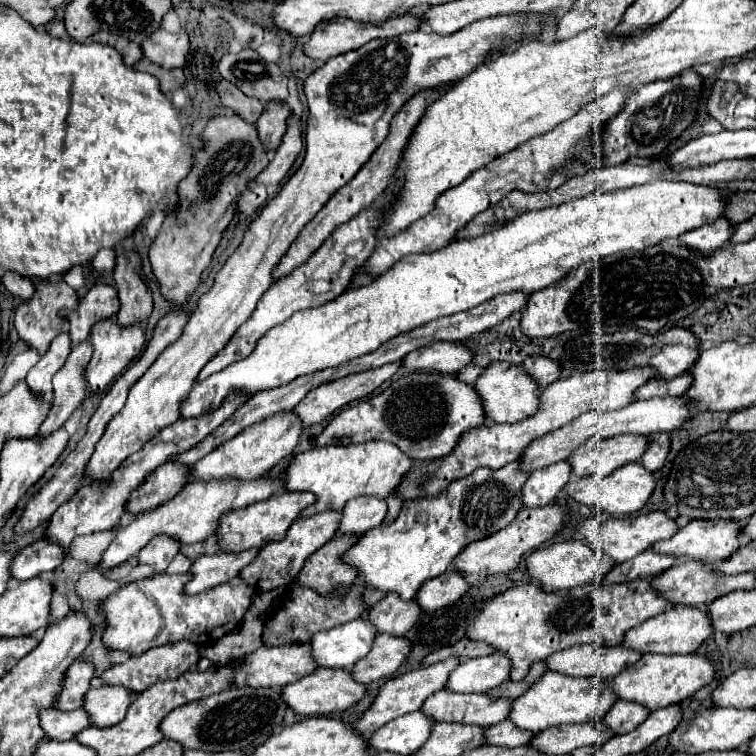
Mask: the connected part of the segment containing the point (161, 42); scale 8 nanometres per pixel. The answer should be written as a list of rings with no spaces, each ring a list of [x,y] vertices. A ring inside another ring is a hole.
[[[157,29],[155,33],[151,33],[151,37],[145,37],[145,41],[141,43],[141,49],[149,61],[165,69],[175,69],[185,65],[189,39],[185,31],[169,33],[165,29]]]

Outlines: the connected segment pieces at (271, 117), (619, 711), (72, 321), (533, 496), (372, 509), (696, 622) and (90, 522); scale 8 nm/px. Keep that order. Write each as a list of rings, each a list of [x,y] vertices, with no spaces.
[[[269,101],[265,105],[263,115],[257,121],[257,129],[259,129],[259,137],[263,141],[263,145],[269,151],[275,151],[285,135],[285,123],[289,117],[289,107],[283,101]]]
[[[617,701],[611,707],[611,711],[603,717],[603,721],[613,733],[621,735],[639,727],[639,723],[643,723],[649,717],[649,713],[649,709],[643,709],[643,705],[635,701]]]
[[[97,283],[91,287],[91,291],[79,301],[79,307],[75,311],[65,311],[65,319],[69,323],[69,335],[71,343],[79,345],[89,337],[91,327],[101,321],[109,319],[119,311],[119,299],[117,291],[111,285]]]
[[[557,461],[551,467],[537,469],[523,485],[523,505],[537,507],[551,503],[555,495],[567,485],[569,475],[571,475],[569,461]]]
[[[355,497],[343,507],[339,533],[365,533],[387,517],[387,503],[379,497]]]
[[[673,605],[665,609],[663,613],[647,619],[645,623],[633,627],[625,639],[623,645],[637,649],[641,653],[695,653],[703,641],[707,641],[713,633],[713,625],[709,619],[709,613],[699,607],[681,607]]]
[[[231,393],[231,397],[227,397],[227,401],[223,401],[223,405],[219,409],[215,409],[215,413],[203,413],[203,417],[193,417],[193,419],[181,417],[179,421],[175,421],[175,425],[169,425],[167,429],[163,429],[163,433],[159,433],[159,437],[153,437],[151,441],[147,441],[147,445],[139,453],[133,453],[131,457],[127,457],[127,461],[123,461],[123,465],[119,465],[119,469],[115,469],[115,473],[111,475],[111,481],[101,481],[99,493],[95,493],[95,485],[83,485],[81,489],[77,489],[75,495],[71,495],[71,499],[67,503],[63,503],[49,519],[49,527],[47,527],[49,539],[55,541],[57,545],[69,549],[71,541],[77,535],[89,535],[89,533],[113,529],[115,523],[125,515],[123,509],[127,507],[127,497],[131,495],[131,489],[137,489],[139,485],[143,485],[143,481],[159,465],[167,463],[171,457],[177,457],[177,455],[185,453],[187,449],[193,449],[199,441],[203,441],[203,437],[207,437],[223,421],[227,421],[227,417],[231,417],[231,413],[235,413],[247,399],[249,397],[243,397],[243,393]]]

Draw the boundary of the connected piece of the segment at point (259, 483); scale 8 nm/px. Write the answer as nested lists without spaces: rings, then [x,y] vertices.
[[[261,477],[255,481],[195,481],[195,483],[187,485],[175,499],[159,505],[151,513],[139,515],[127,527],[121,527],[117,537],[111,541],[109,549],[101,555],[101,569],[113,569],[113,567],[125,563],[127,559],[135,557],[159,533],[177,537],[181,543],[205,541],[205,537],[215,533],[215,525],[219,525],[219,517],[223,513],[243,509],[257,501],[265,501],[279,489],[283,489],[281,477],[275,477],[275,479]]]

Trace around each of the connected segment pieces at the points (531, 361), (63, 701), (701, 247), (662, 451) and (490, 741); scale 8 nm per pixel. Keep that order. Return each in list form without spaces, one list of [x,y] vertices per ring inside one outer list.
[[[529,355],[525,361],[523,361],[523,369],[537,379],[537,383],[541,387],[557,381],[561,377],[561,369],[559,369],[559,363],[555,359],[549,359],[545,355]]]
[[[77,659],[65,675],[63,681],[63,691],[59,695],[57,701],[57,709],[59,711],[73,711],[73,709],[81,709],[83,707],[83,697],[89,691],[89,683],[95,675],[95,665],[89,661],[81,661]]]
[[[725,219],[707,223],[699,229],[693,229],[691,233],[685,233],[683,237],[679,237],[683,243],[687,243],[691,249],[697,249],[701,253],[711,253],[713,249],[719,249],[723,245],[729,243],[733,229],[731,223]]]
[[[659,433],[659,435],[649,435],[651,443],[649,443],[649,449],[645,451],[641,463],[645,465],[645,469],[649,471],[657,471],[665,465],[665,459],[667,459],[667,453],[671,449],[671,439],[669,439],[669,433]]]
[[[505,719],[505,721],[499,723],[499,725],[487,727],[485,743],[487,743],[487,745],[519,747],[519,745],[527,745],[527,741],[531,741],[531,737],[535,737],[535,733],[523,733],[521,729],[515,729],[515,725],[511,725],[511,721]]]

